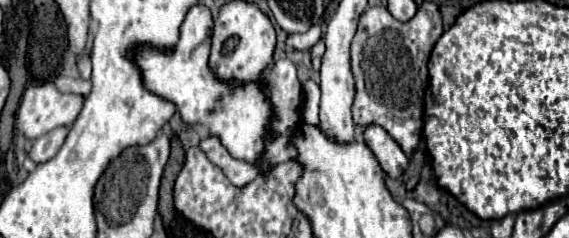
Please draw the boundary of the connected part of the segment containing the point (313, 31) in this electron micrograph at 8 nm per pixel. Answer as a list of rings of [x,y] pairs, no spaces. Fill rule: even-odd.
[[[312,25],[305,33],[289,35],[286,39],[286,44],[297,50],[307,50],[321,39],[321,34],[321,27],[319,25]]]

